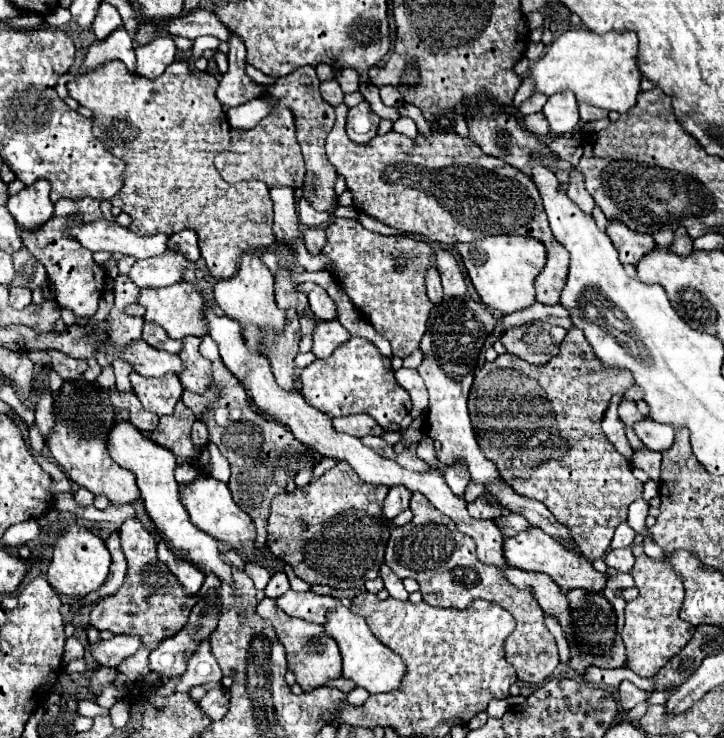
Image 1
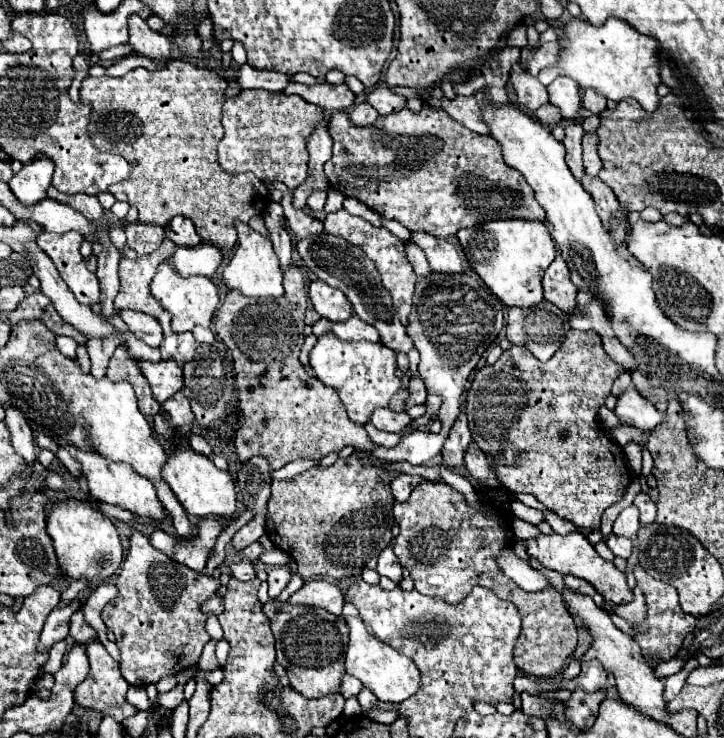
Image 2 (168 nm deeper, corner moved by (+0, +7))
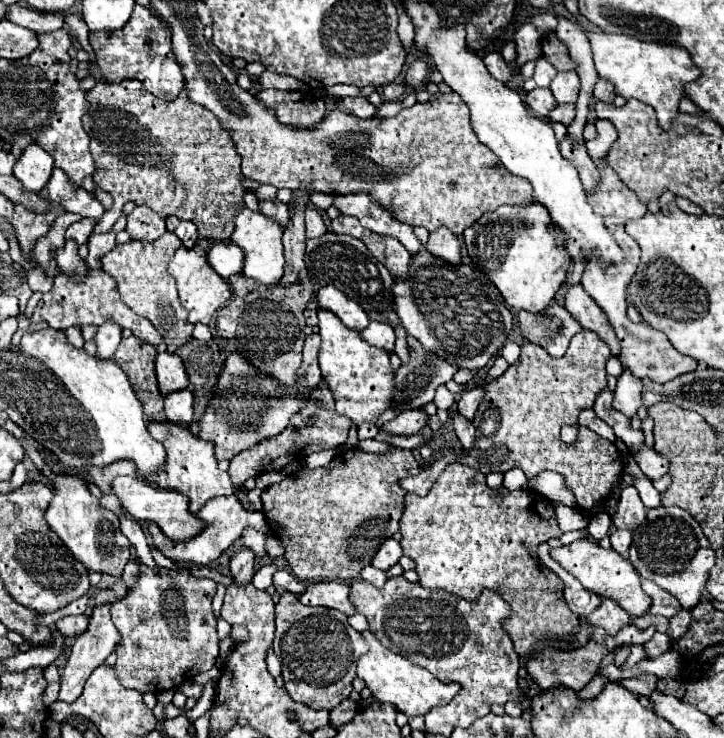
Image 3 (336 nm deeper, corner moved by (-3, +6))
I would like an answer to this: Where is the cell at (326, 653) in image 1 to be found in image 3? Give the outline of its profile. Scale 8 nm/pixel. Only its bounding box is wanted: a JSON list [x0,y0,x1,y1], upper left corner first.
[273,592,369,710]

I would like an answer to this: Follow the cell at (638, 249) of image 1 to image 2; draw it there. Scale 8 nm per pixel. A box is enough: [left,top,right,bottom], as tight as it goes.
[582,175,618,231]

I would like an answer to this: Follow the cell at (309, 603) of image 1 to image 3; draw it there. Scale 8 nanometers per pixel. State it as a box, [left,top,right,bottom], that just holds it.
[299,580,355,616]

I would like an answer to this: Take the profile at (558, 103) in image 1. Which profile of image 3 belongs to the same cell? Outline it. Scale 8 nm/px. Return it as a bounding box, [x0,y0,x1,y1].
[551,70,579,104]

